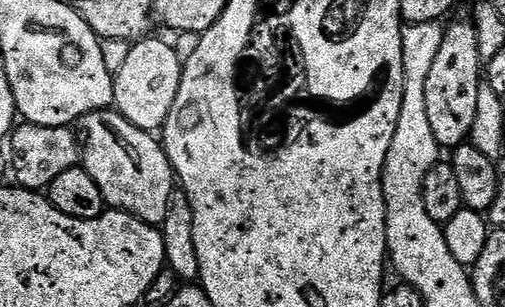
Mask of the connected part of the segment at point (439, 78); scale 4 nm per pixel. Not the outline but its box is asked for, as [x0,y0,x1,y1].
[424,18,484,149]

